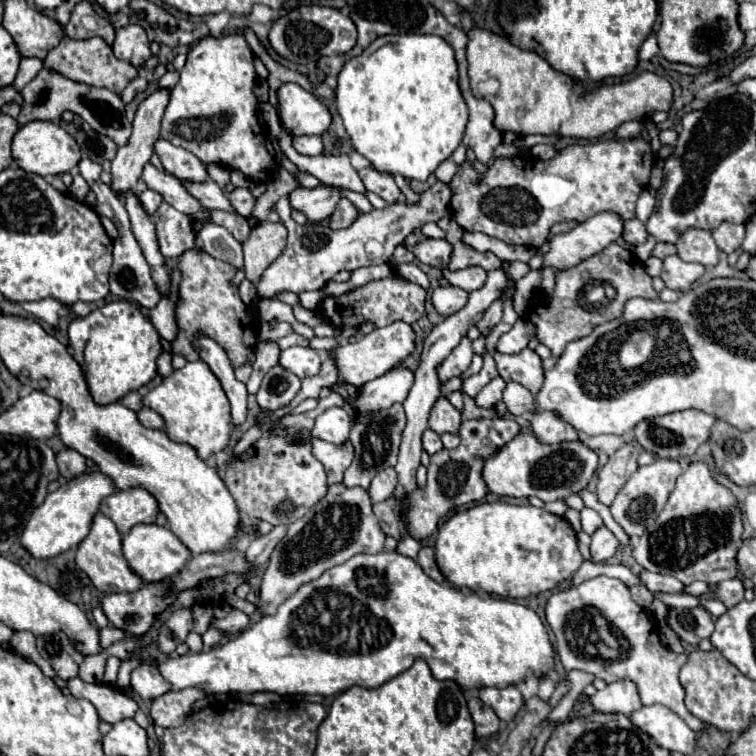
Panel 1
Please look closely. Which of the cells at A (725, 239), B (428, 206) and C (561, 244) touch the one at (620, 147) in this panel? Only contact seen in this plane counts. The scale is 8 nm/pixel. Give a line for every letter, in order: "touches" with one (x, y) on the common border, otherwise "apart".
A: apart
B: touches (450, 198)
C: touches (604, 211)

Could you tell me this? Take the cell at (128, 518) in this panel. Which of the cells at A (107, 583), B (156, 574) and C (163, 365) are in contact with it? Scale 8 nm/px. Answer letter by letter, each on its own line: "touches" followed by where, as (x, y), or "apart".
A: touches (112, 521)
B: touches (135, 525)
C: apart

